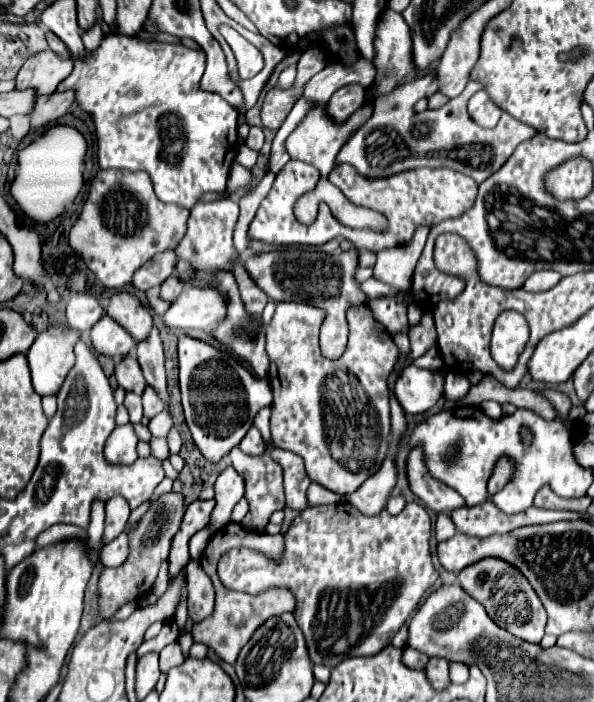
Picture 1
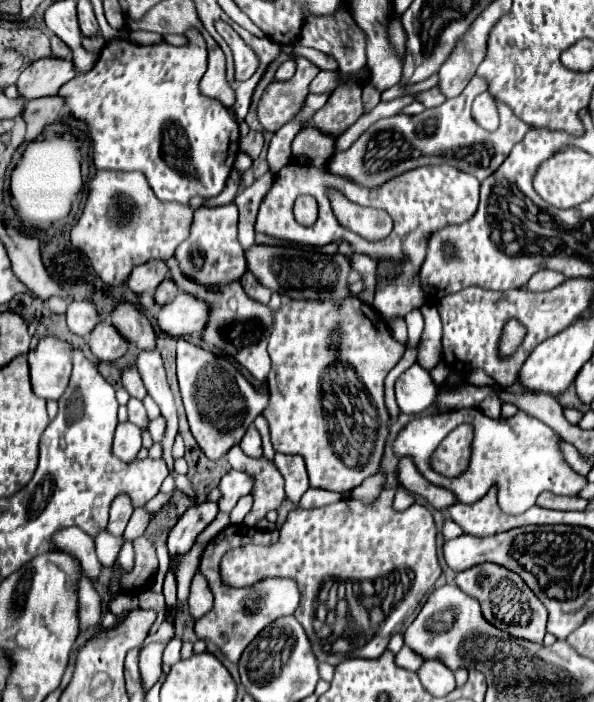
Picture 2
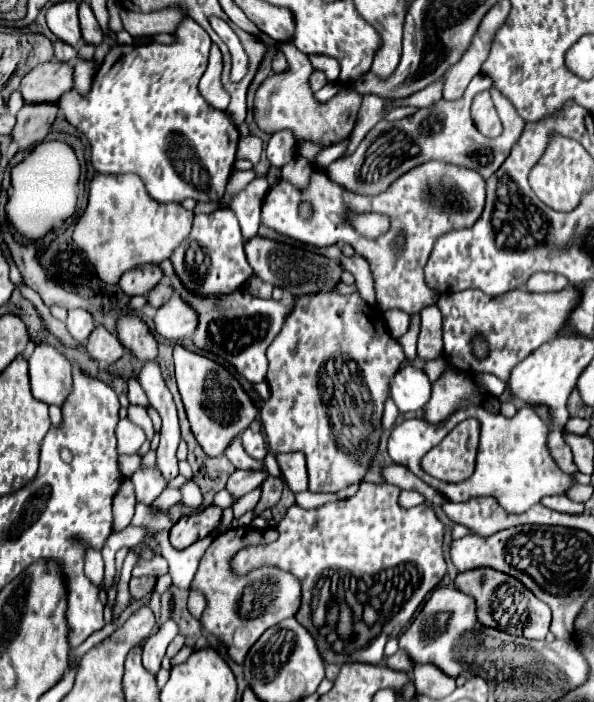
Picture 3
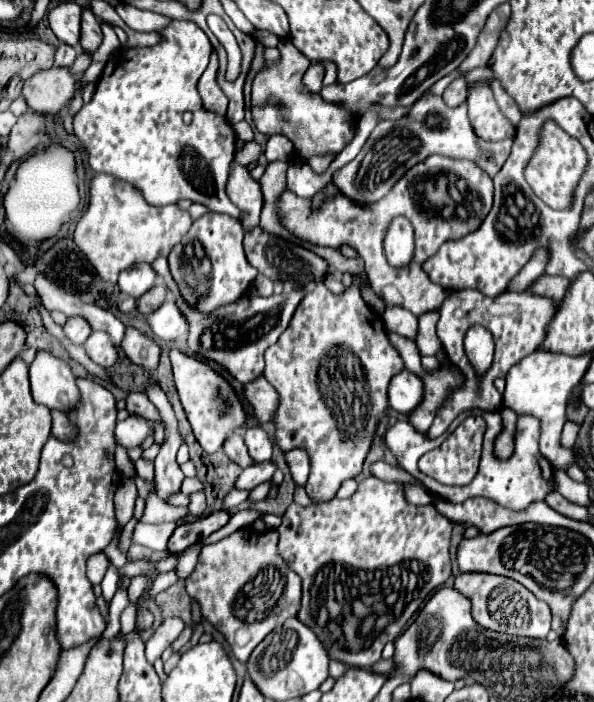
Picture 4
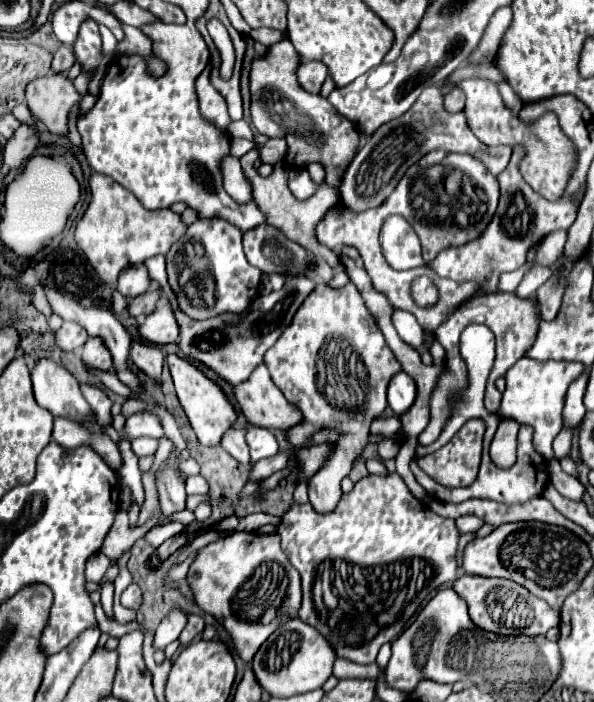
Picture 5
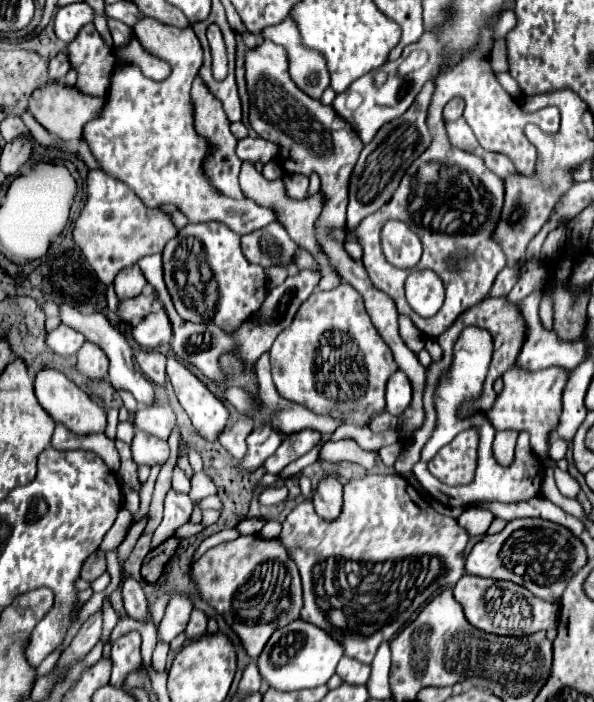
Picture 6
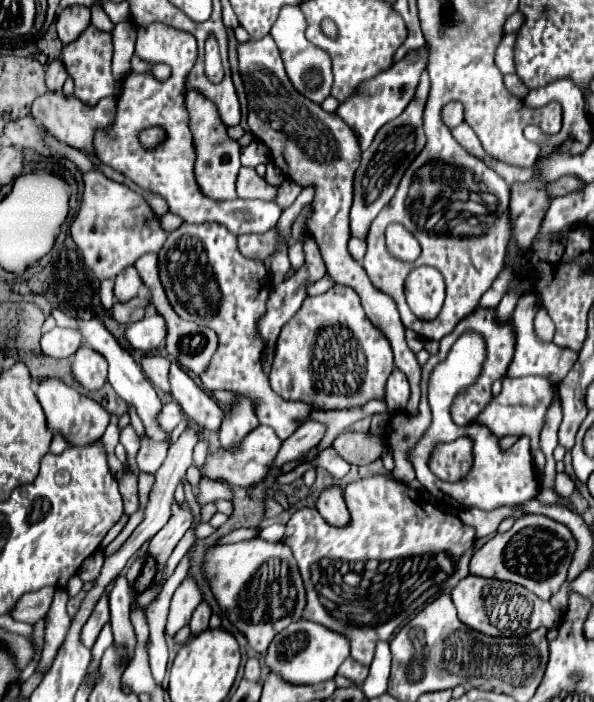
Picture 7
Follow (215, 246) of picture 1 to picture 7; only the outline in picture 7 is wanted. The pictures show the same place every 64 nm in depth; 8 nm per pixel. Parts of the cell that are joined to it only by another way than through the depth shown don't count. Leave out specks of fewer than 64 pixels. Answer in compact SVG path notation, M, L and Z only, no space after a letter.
M206 222L182 224L178 230L170 232L158 254L158 268L162 286L176 314L184 320L208 326L218 334L220 348L204 376L200 376L204 388L232 390L248 396L254 404L260 424L272 426L278 438L286 440L312 408L304 402L290 402L274 394L260 366L264 344L256 334L256 322L264 314L270 294L270 276L266 266L258 260L244 258L236 246L236 236L232 236L228 228L216 222Z

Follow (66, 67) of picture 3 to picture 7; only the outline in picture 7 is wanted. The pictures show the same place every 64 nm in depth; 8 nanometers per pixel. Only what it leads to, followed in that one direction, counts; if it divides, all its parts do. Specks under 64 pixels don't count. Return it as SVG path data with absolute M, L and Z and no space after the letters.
M46 92L38 96L32 104L32 118L40 120L44 128L60 142L78 148L82 152L94 152L92 148L92 138L96 128L106 128L114 120L114 108L116 108L116 98L104 98L100 104L88 106L82 100L76 100L74 96L64 96L62 92Z

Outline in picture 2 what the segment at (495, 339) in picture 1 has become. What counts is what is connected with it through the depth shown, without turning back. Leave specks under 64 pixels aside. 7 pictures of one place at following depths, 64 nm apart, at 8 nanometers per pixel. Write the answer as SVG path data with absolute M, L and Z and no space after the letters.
M508 320L508 324L504 324L504 332L500 334L498 348L500 358L512 356L520 348L522 340L524 340L524 326L518 320Z

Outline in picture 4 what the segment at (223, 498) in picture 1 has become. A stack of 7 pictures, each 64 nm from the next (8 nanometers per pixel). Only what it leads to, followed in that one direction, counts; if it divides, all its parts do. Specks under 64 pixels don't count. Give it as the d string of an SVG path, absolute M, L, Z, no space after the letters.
M260 462L260 464L254 464L246 470L242 470L240 480L236 480L236 490L252 490L258 484L268 482L272 478L274 470L276 470L274 462Z

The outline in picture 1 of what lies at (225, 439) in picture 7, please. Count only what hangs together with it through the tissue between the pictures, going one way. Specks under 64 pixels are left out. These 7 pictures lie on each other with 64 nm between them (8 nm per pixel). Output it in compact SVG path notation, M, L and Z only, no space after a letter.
M238 446L232 448L230 452L230 460L232 466L236 468L236 472L240 472L240 476L244 478L244 498L248 500L248 514L242 520L242 526L248 528L250 532L266 532L266 524L270 522L272 512L276 510L284 510L284 484L282 484L282 468L280 464L276 464L272 460L270 454L262 454L262 456L246 456Z

